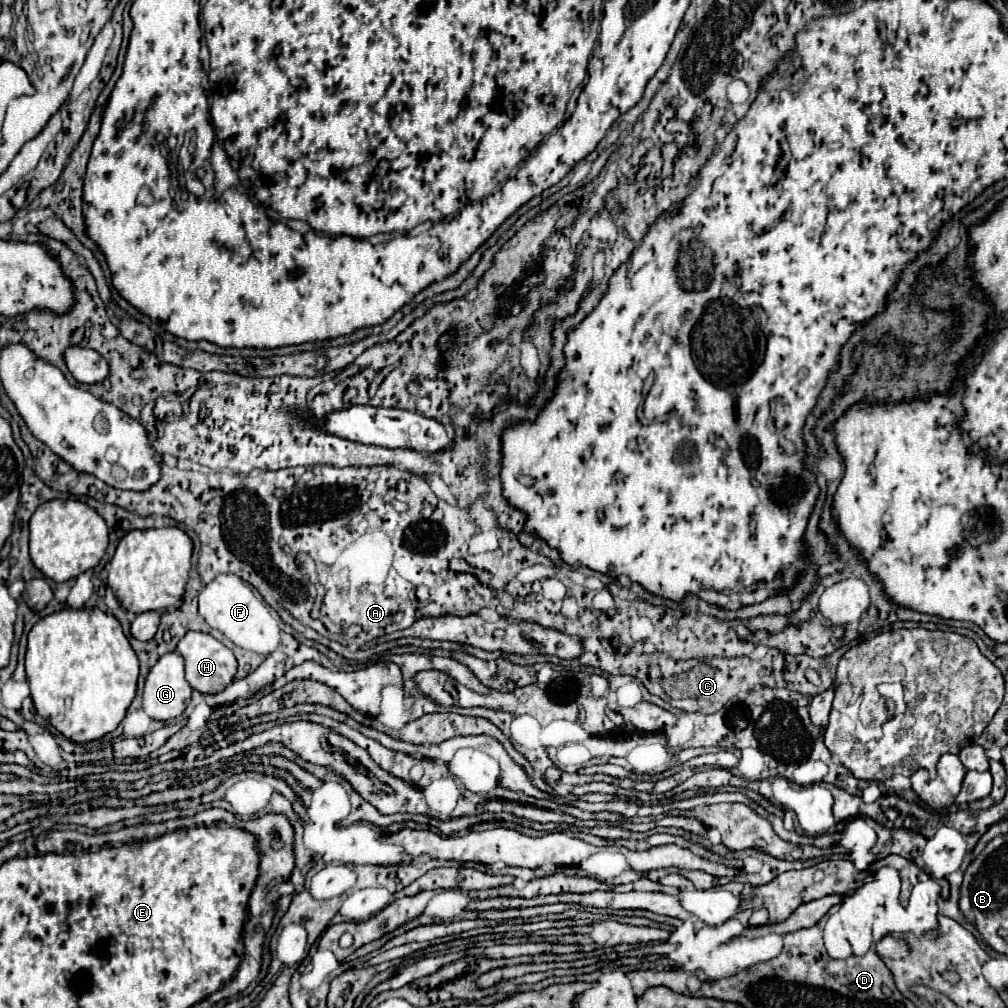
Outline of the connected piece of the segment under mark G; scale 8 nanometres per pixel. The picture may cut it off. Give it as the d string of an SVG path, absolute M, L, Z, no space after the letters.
M178 652L158 658L150 668L144 684L144 712L154 720L170 720L180 716L190 702L192 688L184 680L184 660Z

